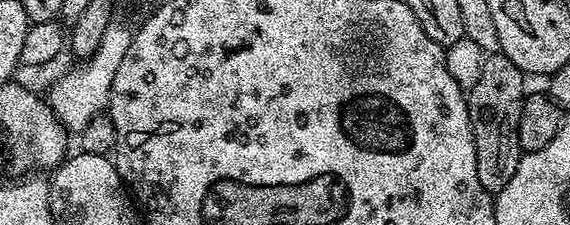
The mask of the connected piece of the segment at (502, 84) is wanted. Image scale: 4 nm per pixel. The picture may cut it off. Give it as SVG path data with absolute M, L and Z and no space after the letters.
M492 53L485 58L478 81L466 95L478 161L478 181L482 181L482 189L486 189L493 197L506 189L506 181L510 181L510 177L514 177L514 169L518 169L522 154L518 125L526 98L524 82L526 76L518 69L518 65L514 65L514 61L502 53Z

